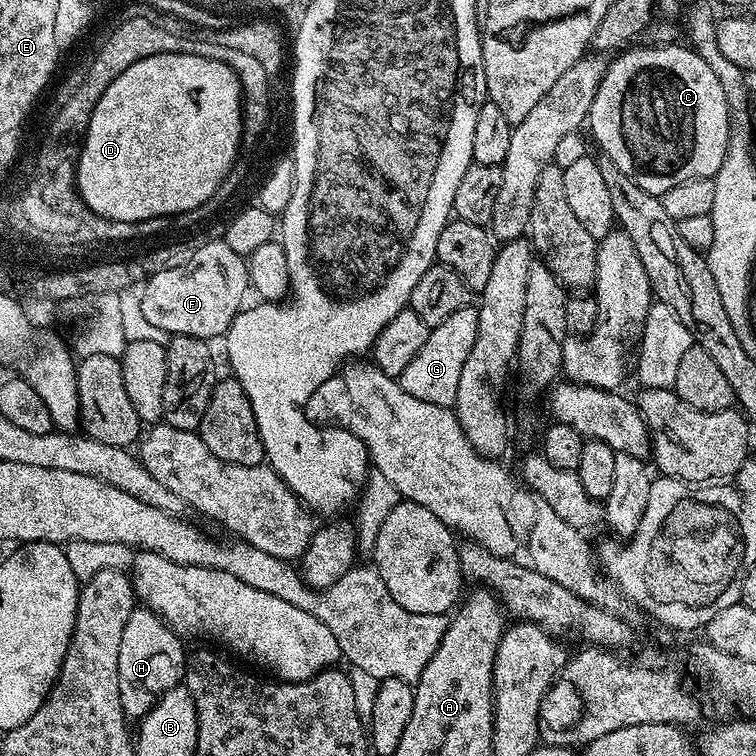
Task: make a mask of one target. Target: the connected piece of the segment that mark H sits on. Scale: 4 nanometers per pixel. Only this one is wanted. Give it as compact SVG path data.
M138 606L126 618L122 643L118 645L118 698L125 717L139 722L169 687L181 683L186 663L185 641L150 609Z

